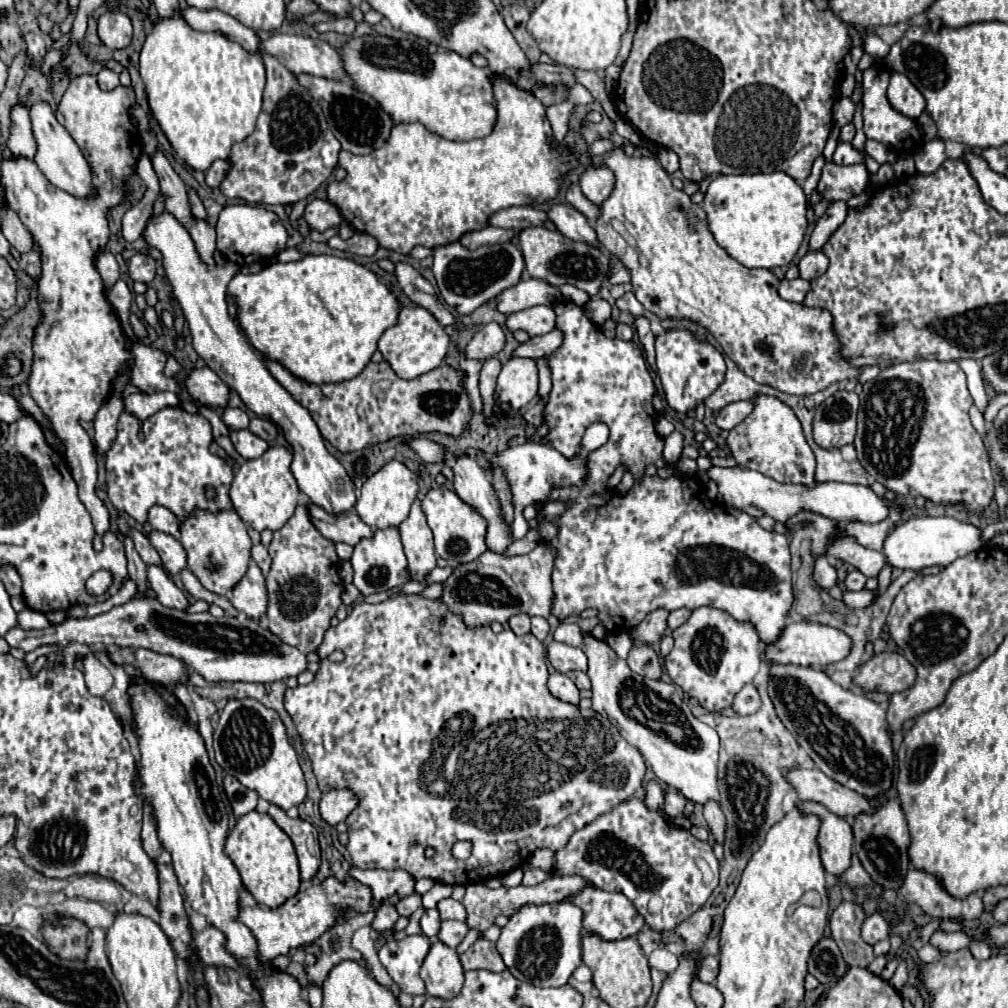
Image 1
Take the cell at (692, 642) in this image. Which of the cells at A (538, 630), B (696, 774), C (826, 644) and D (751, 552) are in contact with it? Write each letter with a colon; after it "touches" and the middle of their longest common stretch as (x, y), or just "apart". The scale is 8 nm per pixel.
A: apart
B: touches (678, 688)
C: touches (762, 653)
D: touches (734, 618)

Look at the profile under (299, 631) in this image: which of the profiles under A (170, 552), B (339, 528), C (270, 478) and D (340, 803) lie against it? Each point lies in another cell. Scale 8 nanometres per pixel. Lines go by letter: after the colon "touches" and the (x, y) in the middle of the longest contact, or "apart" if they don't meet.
A: apart
B: touches (315, 526)
C: touches (287, 519)
D: apart

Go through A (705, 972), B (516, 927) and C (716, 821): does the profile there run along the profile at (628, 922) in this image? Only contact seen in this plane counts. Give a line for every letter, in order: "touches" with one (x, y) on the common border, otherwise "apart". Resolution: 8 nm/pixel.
A: apart
B: touches (581, 912)
C: apart

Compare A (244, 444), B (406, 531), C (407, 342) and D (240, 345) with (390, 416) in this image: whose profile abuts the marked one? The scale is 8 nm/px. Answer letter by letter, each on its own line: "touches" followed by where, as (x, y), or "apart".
A: apart
B: apart
C: touches (410, 378)
D: touches (293, 398)

